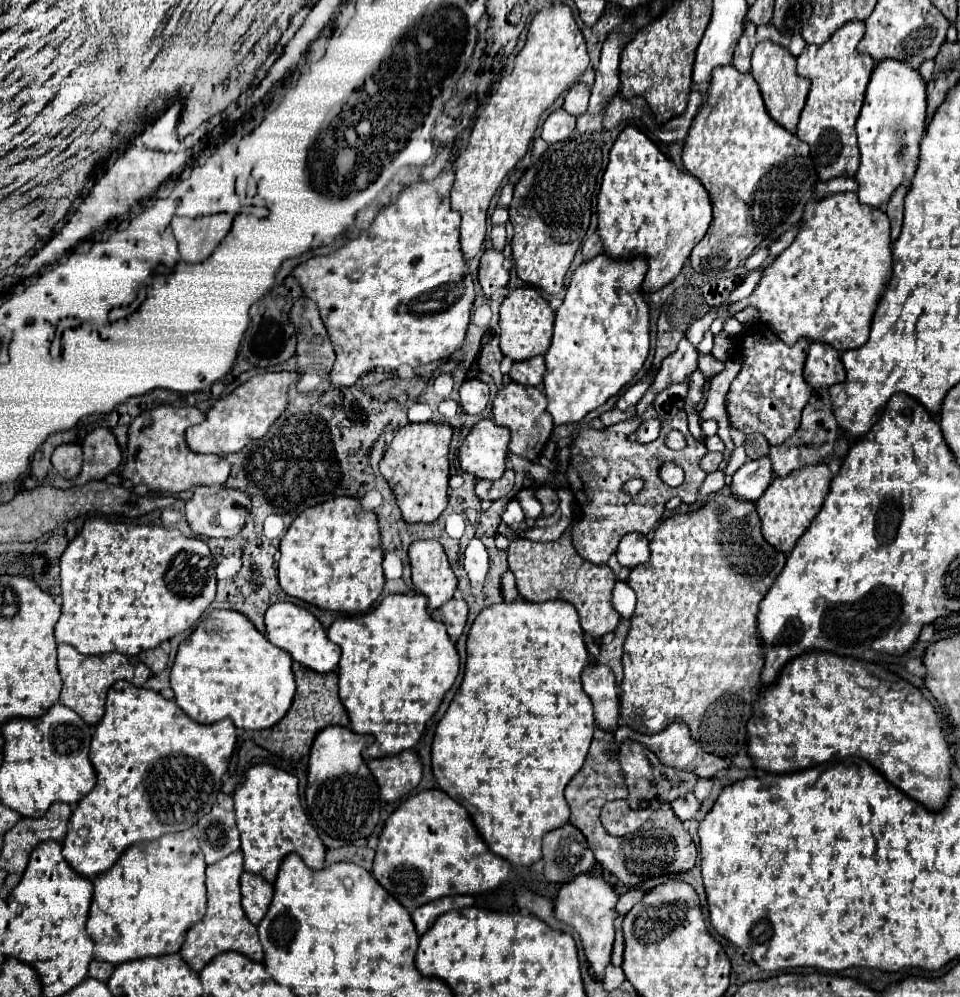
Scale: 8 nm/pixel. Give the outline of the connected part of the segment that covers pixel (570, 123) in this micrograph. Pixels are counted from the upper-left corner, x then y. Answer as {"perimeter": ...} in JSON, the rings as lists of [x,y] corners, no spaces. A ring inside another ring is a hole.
{"perimeter":[[[556,109],[542,123],[542,139],[546,143],[564,141],[574,131],[574,127],[576,127],[576,117],[572,117],[564,109]]]}

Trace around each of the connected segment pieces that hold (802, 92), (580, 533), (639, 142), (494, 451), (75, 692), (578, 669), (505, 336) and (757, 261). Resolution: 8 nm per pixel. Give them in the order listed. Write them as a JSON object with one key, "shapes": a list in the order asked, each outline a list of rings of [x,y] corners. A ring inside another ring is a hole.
{"shapes":[[[[762,41],[756,45],[752,55],[752,75],[760,87],[768,115],[790,133],[796,133],[798,119],[810,91],[808,79],[796,75],[796,57],[788,49],[774,45],[772,41]]],[[[648,405],[648,409],[642,415],[612,425],[606,431],[592,429],[588,421],[582,421],[572,431],[570,465],[566,471],[570,489],[574,493],[574,501],[578,505],[578,517],[572,523],[572,543],[576,543],[574,545],[576,551],[590,563],[606,563],[626,533],[638,531],[648,535],[650,531],[654,531],[664,515],[664,503],[668,499],[680,497],[682,503],[692,505],[706,477],[706,473],[700,469],[700,459],[708,453],[708,449],[704,445],[704,437],[692,437],[692,433],[688,431],[688,419],[684,411],[678,411],[674,419],[664,421],[660,437],[652,443],[642,445],[642,443],[632,443],[628,439],[628,435],[634,433],[642,421],[652,419],[652,413],[656,413],[656,409],[654,405]],[[670,429],[678,429],[686,435],[688,445],[684,449],[672,451],[666,447],[664,439]],[[664,461],[676,461],[686,471],[686,479],[680,487],[672,489],[664,485],[662,479],[658,477],[658,469]],[[634,477],[640,477],[644,481],[644,487],[638,495],[626,495],[622,491],[622,485]]],[[[626,127],[610,151],[610,163],[598,193],[598,235],[602,237],[604,253],[610,259],[644,257],[648,261],[648,273],[642,283],[642,293],[652,293],[676,279],[694,245],[706,235],[710,221],[712,207],[704,185],[696,177],[680,171],[642,131]]],[[[490,419],[478,421],[458,451],[460,467],[484,479],[496,479],[506,469],[510,431],[508,427],[500,427]]],[[[58,643],[58,671],[62,675],[64,687],[60,693],[60,703],[76,711],[88,725],[96,725],[104,715],[104,701],[108,689],[118,681],[130,681],[132,685],[144,685],[150,677],[150,669],[138,659],[122,653],[106,653],[106,655],[82,655],[72,645]]],[[[504,601],[500,605],[486,607],[470,627],[468,661],[466,661],[466,671],[464,671],[466,687],[464,687],[464,681],[462,681],[454,701],[450,703],[446,715],[440,719],[438,727],[436,727],[436,735],[434,735],[434,741],[432,741],[432,773],[438,781],[438,789],[444,791],[446,795],[452,795],[452,799],[456,799],[470,813],[472,823],[478,829],[484,843],[488,845],[488,849],[494,855],[500,855],[502,859],[510,861],[512,865],[532,865],[532,863],[536,863],[542,857],[540,843],[542,843],[544,833],[568,823],[570,809],[568,809],[568,803],[564,799],[564,789],[570,783],[570,779],[580,771],[580,767],[586,759],[590,741],[592,741],[592,733],[596,729],[592,703],[588,701],[588,697],[582,689],[582,683],[580,683],[580,675],[582,675],[582,671],[588,663],[590,663],[590,659],[588,659],[588,651],[586,651],[586,645],[584,645],[584,633],[582,633],[582,627],[578,623],[578,613],[566,601],[544,601],[544,603],[528,603],[528,601],[506,603]]],[[[534,287],[514,289],[500,305],[500,349],[514,361],[524,361],[536,355],[544,355],[552,341],[554,311],[548,301]]],[[[774,237],[774,239],[770,240],[766,245],[761,246],[756,252],[754,252],[745,262],[745,268],[748,271],[754,271],[762,266],[764,261],[769,256],[768,250],[774,241],[776,241],[778,237]]]]}

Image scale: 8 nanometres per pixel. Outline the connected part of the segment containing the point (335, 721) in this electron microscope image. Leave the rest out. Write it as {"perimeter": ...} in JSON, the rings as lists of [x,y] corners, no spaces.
{"perimeter":[[[300,663],[292,665],[294,677],[296,677],[296,697],[286,713],[286,717],[270,729],[264,731],[246,731],[244,735],[252,741],[256,741],[260,747],[268,749],[274,755],[280,755],[284,759],[300,759],[310,753],[310,745],[318,731],[322,731],[326,725],[350,725],[350,719],[344,711],[344,705],[338,697],[338,675],[332,671],[328,675],[320,675],[316,671],[310,671],[302,667]]]}

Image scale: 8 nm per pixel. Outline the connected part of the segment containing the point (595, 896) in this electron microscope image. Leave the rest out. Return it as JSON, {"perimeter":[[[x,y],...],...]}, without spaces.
{"perimeter":[[[588,873],[562,885],[556,897],[556,905],[554,905],[556,919],[570,925],[580,935],[584,955],[590,967],[594,969],[596,979],[602,979],[606,965],[610,965],[610,953],[614,943],[614,919],[618,917],[614,909],[616,901],[618,901],[618,895],[614,887],[610,887],[600,875],[588,875]]]}

